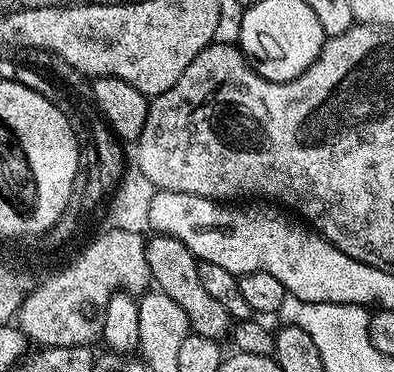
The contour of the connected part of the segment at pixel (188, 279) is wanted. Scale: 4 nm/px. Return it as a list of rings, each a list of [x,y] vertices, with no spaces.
[[[156,235],[153,241],[151,238],[150,264],[152,277],[155,284],[156,281],[158,283],[159,292],[170,295],[170,299],[174,299],[174,303],[178,303],[178,307],[182,307],[182,311],[186,311],[188,328],[191,332],[213,339],[229,336],[234,325],[234,318],[228,314],[226,307],[222,307],[222,303],[218,303],[218,299],[212,298],[204,290],[198,279],[198,258],[177,237]]]

